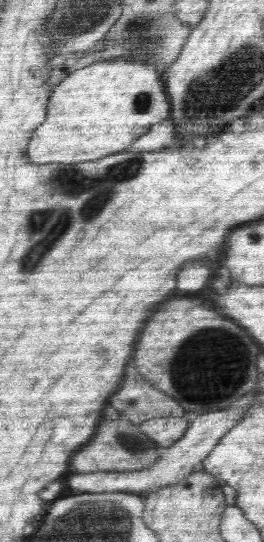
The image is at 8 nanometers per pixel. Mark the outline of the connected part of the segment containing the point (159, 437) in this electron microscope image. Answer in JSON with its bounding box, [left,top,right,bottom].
[137,416,192,448]

